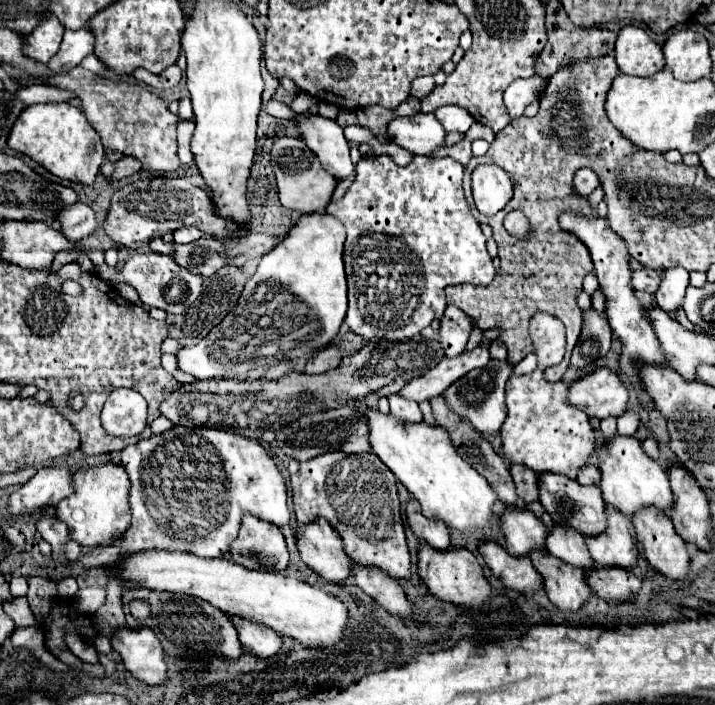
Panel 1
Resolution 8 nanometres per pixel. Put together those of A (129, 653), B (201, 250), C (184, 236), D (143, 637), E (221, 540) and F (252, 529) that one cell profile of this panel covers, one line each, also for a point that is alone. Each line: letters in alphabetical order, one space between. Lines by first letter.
A D
B
C
E
F

